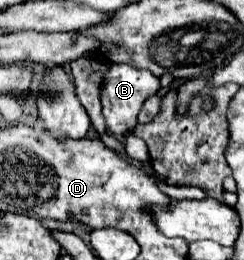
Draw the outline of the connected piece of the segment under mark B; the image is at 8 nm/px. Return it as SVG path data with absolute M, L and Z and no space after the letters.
M112 65L110 71L104 75L104 81L100 87L102 115L104 115L108 131L112 131L114 135L120 135L120 137L130 135L130 131L138 125L138 113L142 109L142 103L148 97L156 95L158 89L160 89L160 81L152 73L130 67L130 65Z

